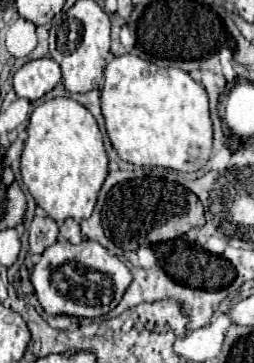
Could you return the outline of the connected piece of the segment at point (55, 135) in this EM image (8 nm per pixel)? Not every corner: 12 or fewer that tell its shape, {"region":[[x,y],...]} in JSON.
{"region":[[74,99],[32,111],[20,175],[56,223],[88,219],[108,173]]}

